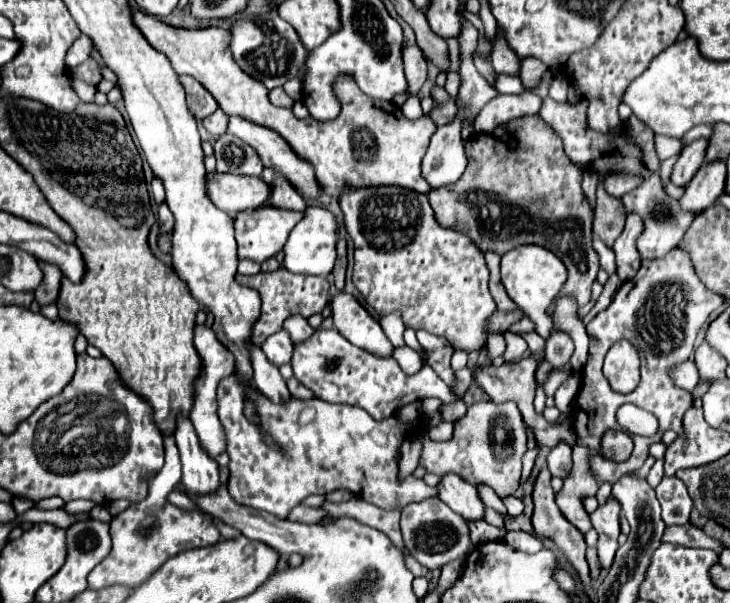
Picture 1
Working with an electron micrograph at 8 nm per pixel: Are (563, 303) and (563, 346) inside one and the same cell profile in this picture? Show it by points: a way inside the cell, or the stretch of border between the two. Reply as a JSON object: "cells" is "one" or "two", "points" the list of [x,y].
{"cells":"two","points":[[557,331],[568,333],[569,337],[572,337],[572,340],[574,341],[575,350],[573,353],[573,357],[570,361]]}

